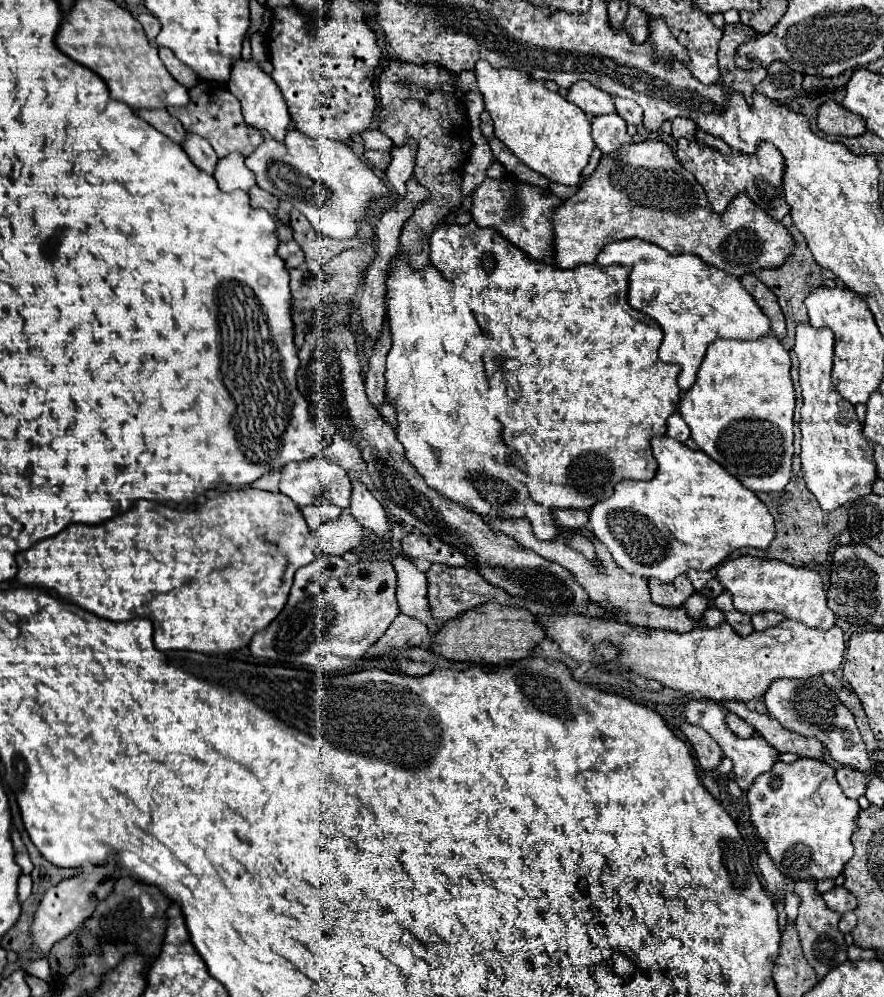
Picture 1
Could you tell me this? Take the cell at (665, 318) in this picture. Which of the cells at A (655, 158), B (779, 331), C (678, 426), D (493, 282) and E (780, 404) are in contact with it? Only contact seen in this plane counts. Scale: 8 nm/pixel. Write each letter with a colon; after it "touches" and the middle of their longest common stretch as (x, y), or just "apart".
A: touches (670, 253)
B: touches (756, 304)
C: apart
D: touches (646, 316)
E: touches (712, 342)

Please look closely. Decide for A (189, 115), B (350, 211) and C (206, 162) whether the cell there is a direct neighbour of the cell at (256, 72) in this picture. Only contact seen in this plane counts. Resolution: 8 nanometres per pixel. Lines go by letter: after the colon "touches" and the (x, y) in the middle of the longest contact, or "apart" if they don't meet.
A: touches (241, 108)
B: touches (275, 138)
C: apart

